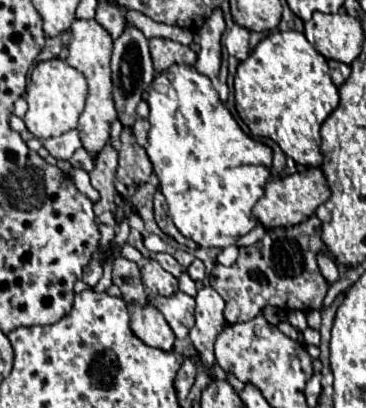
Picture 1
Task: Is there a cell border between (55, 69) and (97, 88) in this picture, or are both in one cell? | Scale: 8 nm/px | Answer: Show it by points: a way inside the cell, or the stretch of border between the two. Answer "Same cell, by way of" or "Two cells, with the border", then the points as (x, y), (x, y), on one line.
Two cells, with the border (64, 57), (65, 61), (73, 69), (84, 74), (88, 85), (87, 100), (84, 111), (80, 114), (77, 129)

